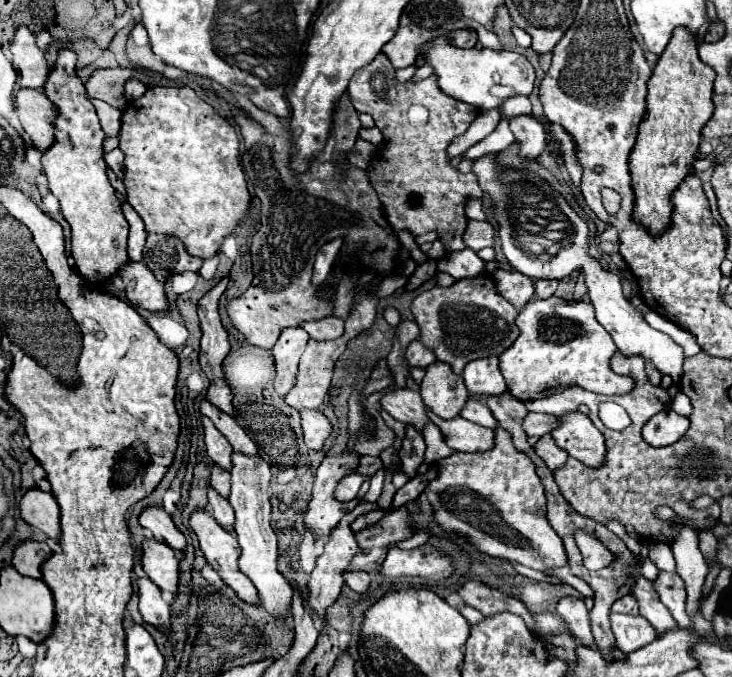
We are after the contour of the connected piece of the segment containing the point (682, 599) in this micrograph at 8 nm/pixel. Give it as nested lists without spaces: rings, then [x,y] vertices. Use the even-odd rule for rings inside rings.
[[[659,571],[659,577],[653,585],[659,591],[665,607],[675,617],[675,621],[679,621],[679,627],[689,629],[691,627],[691,617],[687,615],[687,593],[685,593],[683,579],[677,573]]]

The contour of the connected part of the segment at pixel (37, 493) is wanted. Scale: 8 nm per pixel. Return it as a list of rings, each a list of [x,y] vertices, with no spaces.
[[[31,489],[21,499],[23,519],[29,525],[41,529],[47,537],[51,537],[55,541],[59,541],[59,533],[61,533],[61,529],[59,529],[59,511],[61,509],[59,509],[57,501],[41,489]]]

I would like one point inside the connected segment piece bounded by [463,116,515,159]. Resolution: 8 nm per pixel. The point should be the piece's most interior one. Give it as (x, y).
(501, 137)

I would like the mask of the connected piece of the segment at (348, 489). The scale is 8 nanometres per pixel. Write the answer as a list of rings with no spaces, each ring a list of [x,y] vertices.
[[[353,473],[351,477],[345,477],[345,479],[341,481],[337,493],[335,493],[335,495],[339,497],[339,501],[351,501],[351,499],[355,499],[355,497],[357,497],[357,491],[359,491],[359,487],[363,485],[365,479],[367,479],[367,477],[361,475],[361,473]]]

